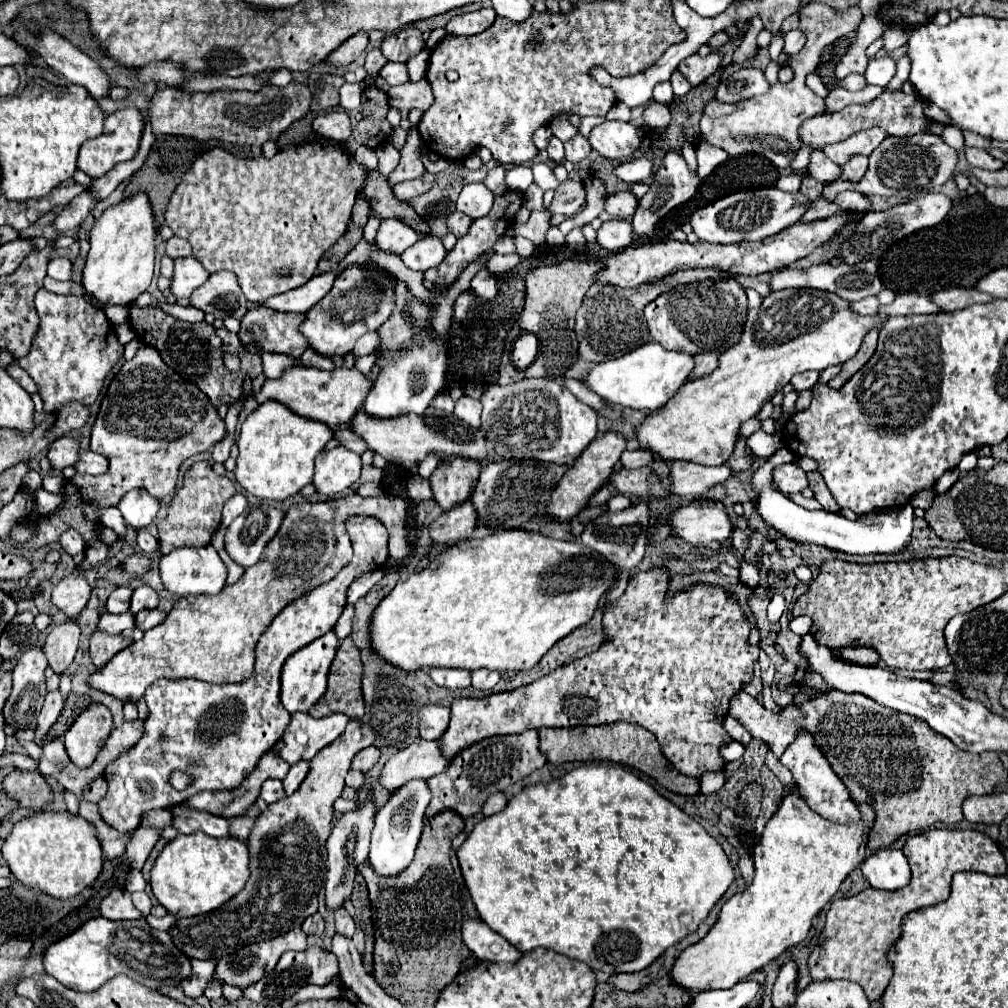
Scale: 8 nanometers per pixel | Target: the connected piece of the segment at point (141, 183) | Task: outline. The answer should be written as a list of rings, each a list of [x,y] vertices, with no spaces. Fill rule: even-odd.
[[[163,136],[163,138],[159,138],[153,144],[153,148],[151,148],[151,152],[149,152],[143,168],[131,176],[131,182],[125,188],[125,198],[131,198],[131,196],[135,196],[139,192],[147,194],[147,198],[151,202],[151,208],[153,208],[157,232],[163,226],[165,206],[167,206],[167,202],[169,202],[175,186],[181,182],[183,174],[189,170],[189,166],[195,162],[195,158],[201,152],[205,152],[205,144],[203,142],[197,142],[197,140],[191,140],[191,138],[179,138],[179,136]]]

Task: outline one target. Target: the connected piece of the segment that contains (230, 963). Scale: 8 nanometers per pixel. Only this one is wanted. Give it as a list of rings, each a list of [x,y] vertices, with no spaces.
[[[293,928],[281,936],[249,944],[241,954],[225,956],[217,962],[215,974],[221,982],[247,988],[249,984],[267,976],[283,952],[287,950],[305,950],[307,948],[307,934],[303,928]]]

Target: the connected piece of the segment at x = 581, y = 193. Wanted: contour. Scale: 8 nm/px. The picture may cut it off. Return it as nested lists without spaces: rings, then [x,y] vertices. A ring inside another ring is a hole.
[[[565,182],[555,190],[555,198],[553,202],[547,206],[547,212],[551,214],[565,214],[565,216],[573,216],[575,212],[579,212],[579,208],[585,202],[585,188],[581,182]]]

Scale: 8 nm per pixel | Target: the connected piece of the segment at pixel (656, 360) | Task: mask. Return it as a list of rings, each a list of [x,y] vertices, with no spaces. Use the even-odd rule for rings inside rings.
[[[647,342],[621,358],[597,364],[589,372],[585,384],[589,386],[589,390],[599,394],[607,402],[655,412],[675,394],[675,388],[679,388],[679,384],[687,380],[693,368],[695,368],[695,358],[691,354],[665,350],[657,342]]]

